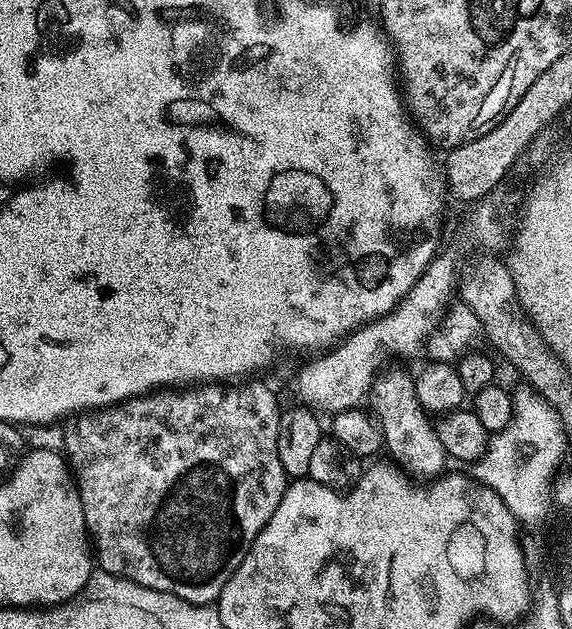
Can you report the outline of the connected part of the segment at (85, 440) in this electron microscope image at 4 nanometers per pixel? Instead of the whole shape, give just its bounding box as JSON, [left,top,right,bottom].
[63,382,287,605]

